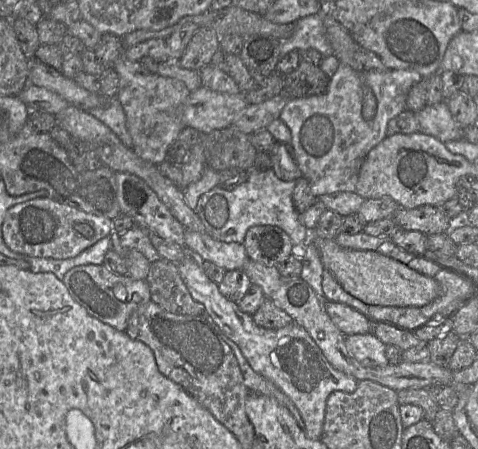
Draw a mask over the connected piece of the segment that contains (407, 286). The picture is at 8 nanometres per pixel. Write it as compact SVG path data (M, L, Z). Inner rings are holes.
M315 239L324 269L327 269L343 289L370 305L422 307L440 294L439 283L431 277L410 269L407 265L376 251L350 250L340 247L334 239Z

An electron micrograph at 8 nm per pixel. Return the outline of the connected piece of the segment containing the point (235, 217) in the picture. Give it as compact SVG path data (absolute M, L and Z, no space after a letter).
M272 169L265 172L250 170L247 181L231 191L216 186L204 193L194 212L204 225L205 232L214 240L243 244L249 228L272 225L286 232L293 247L302 249L311 239L311 231L302 224L300 214L293 205L294 188L295 181L280 180Z

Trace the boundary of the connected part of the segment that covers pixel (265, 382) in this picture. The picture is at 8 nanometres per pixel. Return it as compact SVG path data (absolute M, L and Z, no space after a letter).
M214 325L214 328L216 329L216 332L221 336L221 338L232 349L241 369L244 384L249 389L250 393L257 393L275 398L290 411L297 424L305 431L304 421L299 413L299 410L291 401L291 399L278 387L276 387L271 381L255 372L249 365L247 359L242 354L238 345L232 341L219 327Z

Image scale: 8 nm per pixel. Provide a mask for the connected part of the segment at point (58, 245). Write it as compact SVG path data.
M36 198L12 206L2 223L2 237L11 251L58 260L75 258L112 233L112 220L85 213L51 198Z

